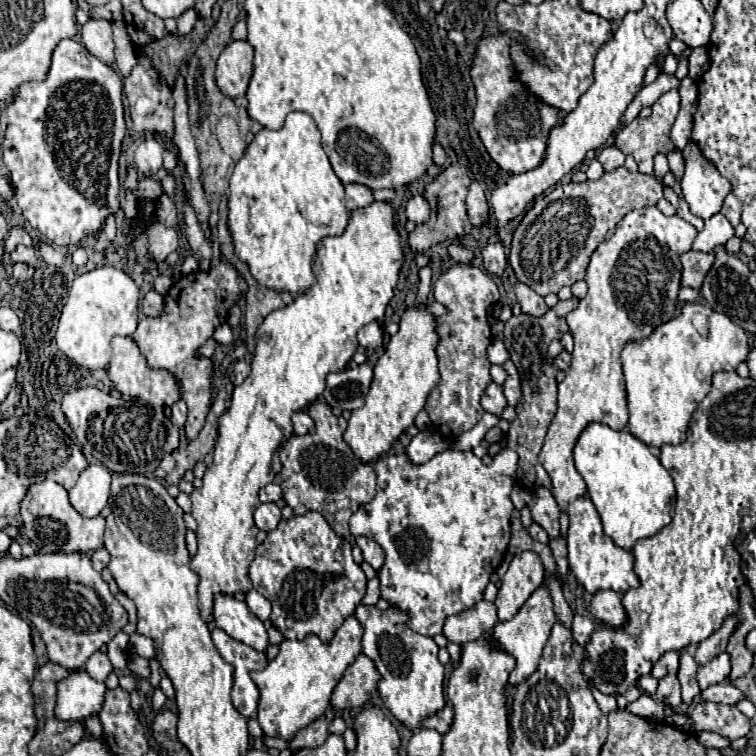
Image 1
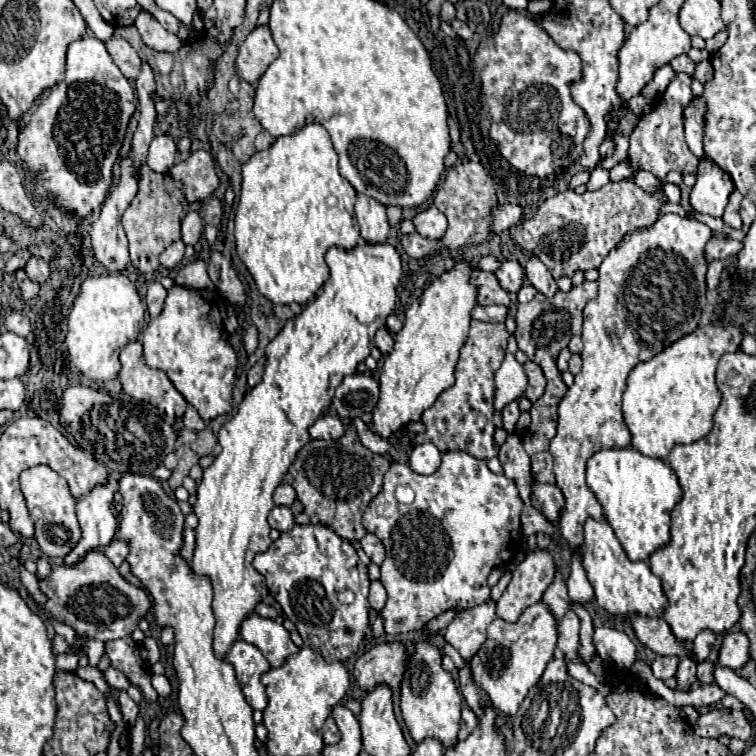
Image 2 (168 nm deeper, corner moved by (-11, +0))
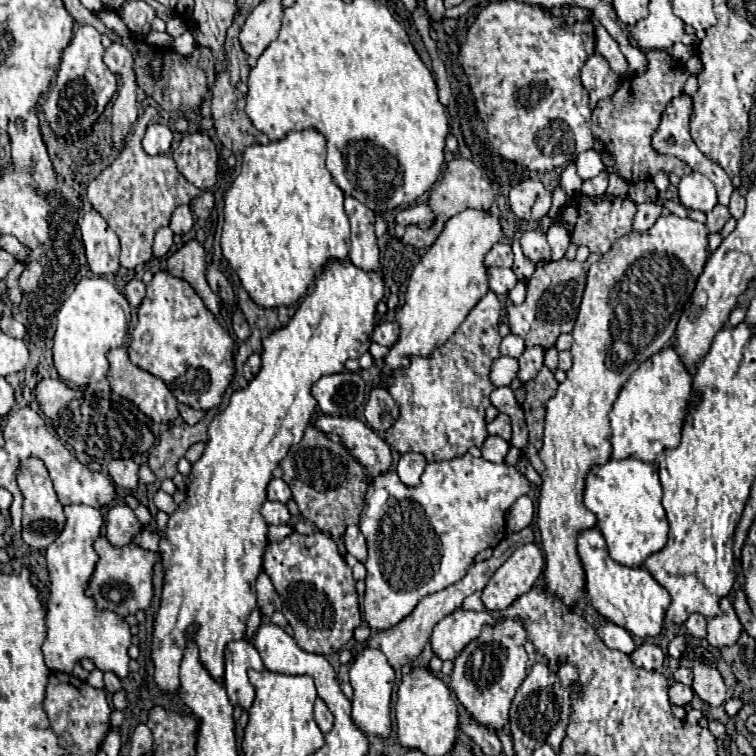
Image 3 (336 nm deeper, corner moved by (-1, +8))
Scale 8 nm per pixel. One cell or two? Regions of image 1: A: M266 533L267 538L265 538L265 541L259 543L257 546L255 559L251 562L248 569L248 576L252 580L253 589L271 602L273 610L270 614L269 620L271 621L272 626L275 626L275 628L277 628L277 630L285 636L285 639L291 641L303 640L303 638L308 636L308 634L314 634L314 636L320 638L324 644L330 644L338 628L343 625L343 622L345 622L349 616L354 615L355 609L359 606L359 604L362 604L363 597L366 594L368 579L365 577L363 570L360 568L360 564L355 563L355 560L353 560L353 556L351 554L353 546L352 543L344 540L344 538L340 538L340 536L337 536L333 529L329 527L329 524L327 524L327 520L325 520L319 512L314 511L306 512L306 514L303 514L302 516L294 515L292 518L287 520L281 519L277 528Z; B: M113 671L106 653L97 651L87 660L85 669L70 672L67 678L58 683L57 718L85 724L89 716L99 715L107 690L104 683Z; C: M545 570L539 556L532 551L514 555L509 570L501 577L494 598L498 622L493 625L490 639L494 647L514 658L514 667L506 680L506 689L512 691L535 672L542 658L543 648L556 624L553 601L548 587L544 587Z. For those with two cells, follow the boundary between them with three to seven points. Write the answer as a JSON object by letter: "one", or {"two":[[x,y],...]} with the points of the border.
{"A":"one","B":{"two":[[83,669],[94,679],[104,682]]},"C":{"two":[[541,584],[525,600],[513,617],[498,621]]}}

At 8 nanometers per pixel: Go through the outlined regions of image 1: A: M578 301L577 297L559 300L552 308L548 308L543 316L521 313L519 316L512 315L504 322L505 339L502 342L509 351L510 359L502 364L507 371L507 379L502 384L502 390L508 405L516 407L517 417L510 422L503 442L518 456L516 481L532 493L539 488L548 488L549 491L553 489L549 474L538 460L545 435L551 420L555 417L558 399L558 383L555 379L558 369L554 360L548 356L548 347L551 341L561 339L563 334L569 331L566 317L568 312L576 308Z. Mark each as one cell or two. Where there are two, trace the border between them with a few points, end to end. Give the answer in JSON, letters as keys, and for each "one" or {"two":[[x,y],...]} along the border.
{"A":{"two":[[510,358],[516,367],[521,383],[521,396],[516,406]]}}

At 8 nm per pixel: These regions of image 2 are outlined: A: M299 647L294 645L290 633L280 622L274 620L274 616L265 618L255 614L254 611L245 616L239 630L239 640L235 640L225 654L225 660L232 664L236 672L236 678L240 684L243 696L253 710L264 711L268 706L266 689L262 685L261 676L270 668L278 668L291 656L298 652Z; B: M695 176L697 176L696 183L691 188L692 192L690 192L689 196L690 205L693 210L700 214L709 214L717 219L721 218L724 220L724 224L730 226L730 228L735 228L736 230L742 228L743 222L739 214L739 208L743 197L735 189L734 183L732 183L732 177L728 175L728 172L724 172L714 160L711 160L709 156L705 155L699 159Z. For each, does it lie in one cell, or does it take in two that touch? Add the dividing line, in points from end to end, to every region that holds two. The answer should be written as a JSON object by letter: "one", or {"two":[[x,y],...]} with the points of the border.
{"A":{"two":[[239,639],[241,638],[253,643],[267,660],[270,667]]},"B":{"two":[[735,189],[729,195],[721,218]]}}

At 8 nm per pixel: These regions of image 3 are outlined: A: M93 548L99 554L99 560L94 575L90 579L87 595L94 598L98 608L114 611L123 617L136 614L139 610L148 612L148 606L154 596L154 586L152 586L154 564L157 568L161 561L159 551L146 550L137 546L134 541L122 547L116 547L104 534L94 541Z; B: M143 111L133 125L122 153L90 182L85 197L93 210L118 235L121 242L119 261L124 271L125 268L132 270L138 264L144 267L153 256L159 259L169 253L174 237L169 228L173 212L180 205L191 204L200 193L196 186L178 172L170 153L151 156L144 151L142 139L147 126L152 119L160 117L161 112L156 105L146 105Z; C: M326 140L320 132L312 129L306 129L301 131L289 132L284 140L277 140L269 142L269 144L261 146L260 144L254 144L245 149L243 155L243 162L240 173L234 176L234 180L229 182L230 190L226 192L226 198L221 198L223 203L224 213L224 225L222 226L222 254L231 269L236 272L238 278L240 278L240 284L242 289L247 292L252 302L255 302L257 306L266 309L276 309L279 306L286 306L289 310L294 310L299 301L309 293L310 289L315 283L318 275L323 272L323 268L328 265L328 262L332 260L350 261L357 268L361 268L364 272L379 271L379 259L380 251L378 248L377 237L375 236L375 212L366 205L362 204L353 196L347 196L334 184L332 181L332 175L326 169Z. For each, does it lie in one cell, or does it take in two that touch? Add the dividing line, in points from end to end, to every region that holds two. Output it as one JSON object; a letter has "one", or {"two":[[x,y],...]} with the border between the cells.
{"A":"one","B":{"two":[[168,227],[162,226],[153,235],[153,255]]},"C":{"two":[[345,195],[342,206],[350,226],[349,260]]}}

